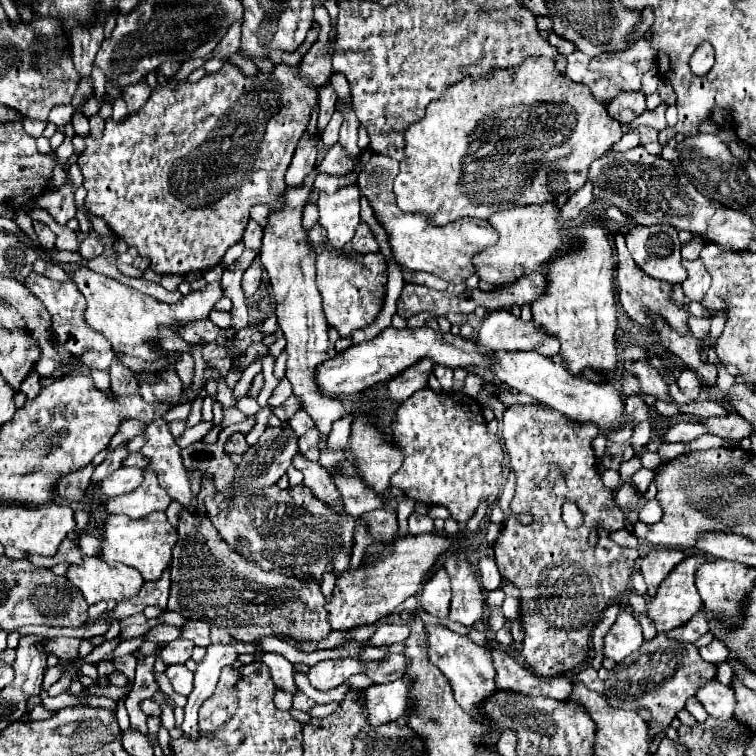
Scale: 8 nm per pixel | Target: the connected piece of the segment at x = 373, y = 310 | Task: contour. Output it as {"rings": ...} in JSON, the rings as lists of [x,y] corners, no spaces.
{"rings":[[[319,224],[311,232],[311,244],[317,250],[317,288],[323,296],[323,312],[331,328],[341,336],[351,336],[355,330],[369,326],[383,308],[387,284],[387,260],[381,252],[353,258],[349,254],[323,254],[327,252],[327,238]]]}

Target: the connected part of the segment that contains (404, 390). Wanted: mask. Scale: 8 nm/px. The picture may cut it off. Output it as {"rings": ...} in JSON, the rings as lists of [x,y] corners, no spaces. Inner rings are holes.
{"rings":[[[417,362],[417,366],[411,366],[411,370],[405,370],[405,374],[391,378],[387,384],[389,400],[403,402],[411,398],[417,390],[427,386],[427,378],[431,374],[433,374],[433,362]]]}

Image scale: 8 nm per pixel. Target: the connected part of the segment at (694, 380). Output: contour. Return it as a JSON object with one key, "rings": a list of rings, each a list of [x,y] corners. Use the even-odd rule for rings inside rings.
{"rings":[[[683,370],[681,376],[677,378],[677,384],[679,384],[681,392],[687,394],[691,400],[697,400],[703,390],[703,382],[699,380],[699,376],[693,370]]]}

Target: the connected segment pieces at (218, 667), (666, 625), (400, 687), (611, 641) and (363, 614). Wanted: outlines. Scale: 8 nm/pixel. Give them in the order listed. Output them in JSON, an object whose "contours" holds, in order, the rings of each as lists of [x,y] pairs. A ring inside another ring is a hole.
{"contours":[[[[211,644],[207,648],[205,658],[199,662],[197,670],[195,670],[195,686],[193,692],[187,698],[187,706],[185,706],[185,720],[181,724],[183,736],[189,740],[199,740],[201,732],[199,732],[199,724],[197,724],[197,712],[201,708],[201,704],[213,694],[221,670],[229,664],[233,664],[239,658],[239,652],[233,648],[233,644]]],[[[687,556],[685,562],[681,562],[659,586],[647,608],[647,616],[653,620],[657,632],[669,632],[683,626],[703,608],[693,584],[697,566],[701,566],[701,562],[705,562],[703,556]]],[[[401,678],[389,684],[375,684],[361,692],[361,700],[365,710],[369,710],[369,724],[381,726],[385,722],[393,722],[399,716],[405,716],[413,710],[409,700],[409,688],[413,678]]],[[[621,612],[603,638],[603,654],[613,662],[621,662],[643,642],[641,624],[629,612]]],[[[419,534],[419,536],[397,536],[393,540],[393,552],[377,558],[373,564],[359,564],[357,570],[345,570],[337,576],[337,584],[333,588],[333,598],[325,602],[325,610],[329,612],[331,630],[351,630],[363,624],[375,624],[383,616],[395,612],[395,608],[409,596],[415,596],[427,572],[433,568],[435,560],[441,552],[451,548],[449,538],[441,538],[437,534]]]]}

